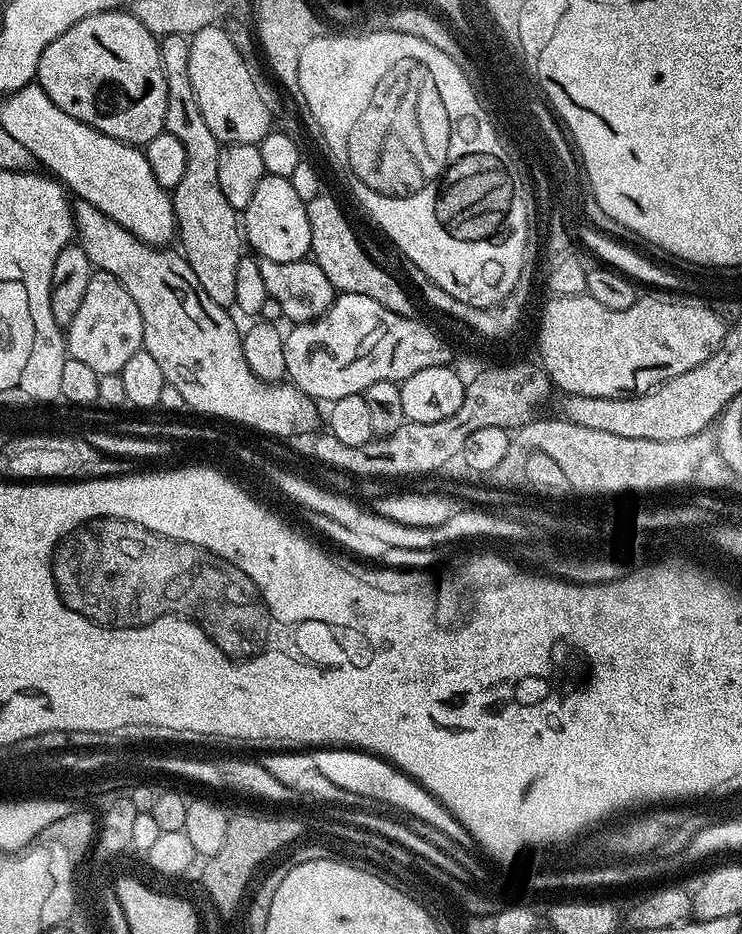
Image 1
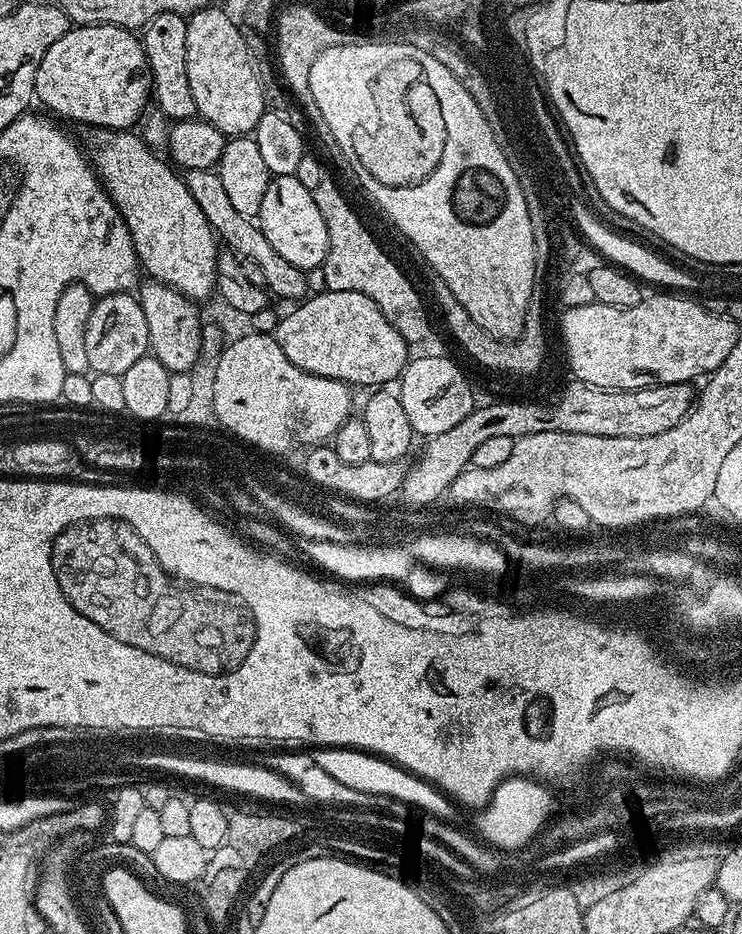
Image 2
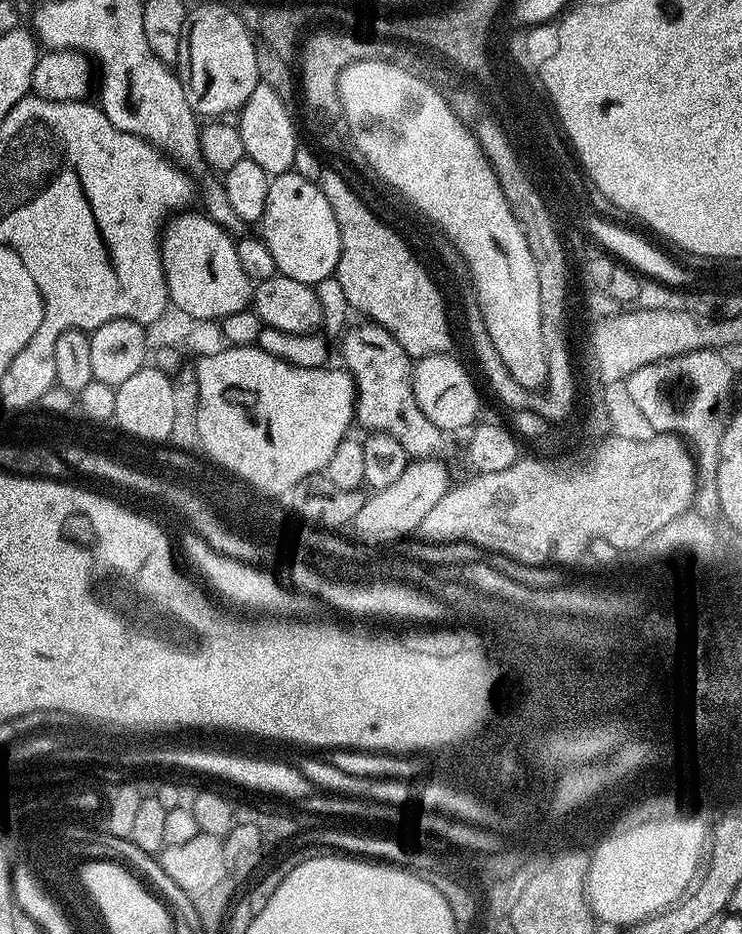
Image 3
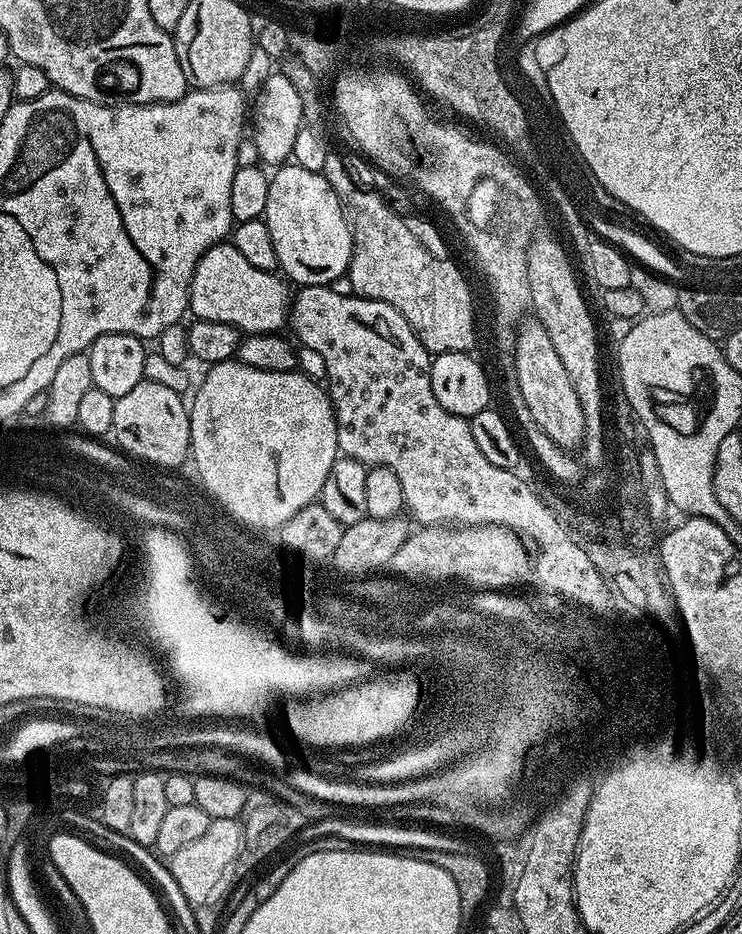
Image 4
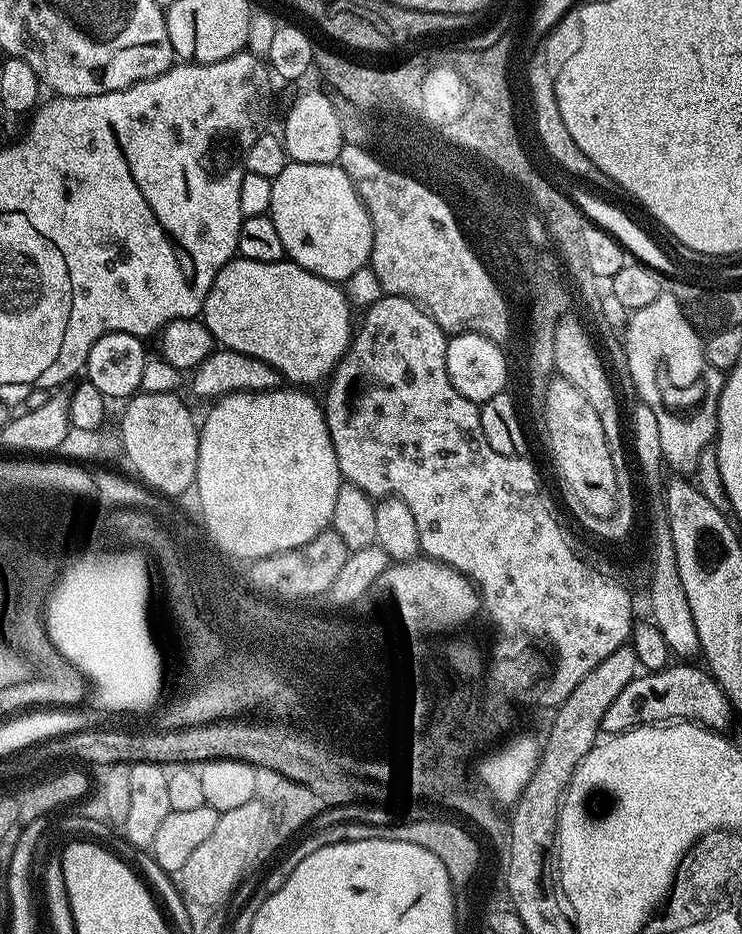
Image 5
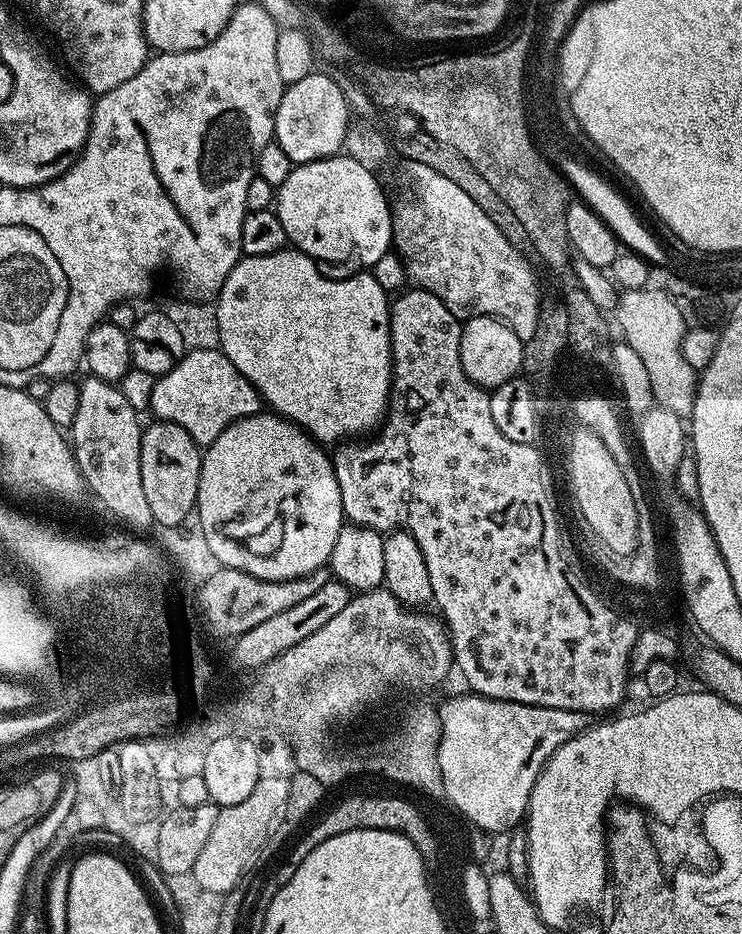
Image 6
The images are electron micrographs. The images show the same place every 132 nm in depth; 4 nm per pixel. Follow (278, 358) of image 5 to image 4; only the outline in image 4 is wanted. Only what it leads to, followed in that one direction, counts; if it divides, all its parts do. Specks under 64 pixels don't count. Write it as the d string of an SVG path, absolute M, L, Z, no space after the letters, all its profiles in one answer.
M221 242L202 254L192 275L188 306L195 319L233 324L244 334L279 333L280 327L283 324L285 327L290 320L287 287L289 285L276 272L257 270L238 254L231 242Z

